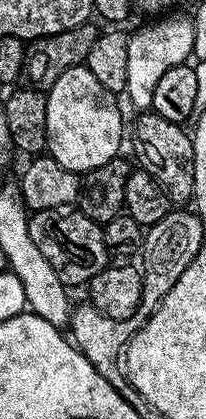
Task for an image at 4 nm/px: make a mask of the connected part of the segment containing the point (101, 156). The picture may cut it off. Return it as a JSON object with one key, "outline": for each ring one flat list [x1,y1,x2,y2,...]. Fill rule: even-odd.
{"outline":[[86,65,65,69,46,97,47,151,65,169,86,173,120,154,119,146,125,143,125,123,123,127,116,92,105,89]]}

